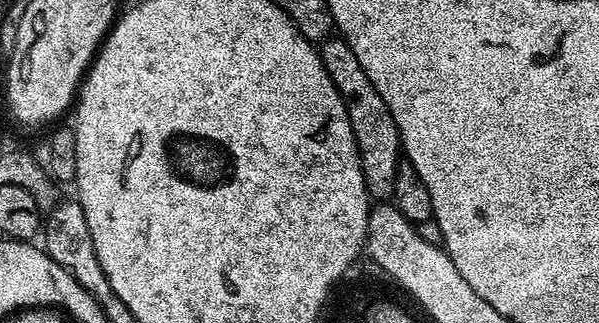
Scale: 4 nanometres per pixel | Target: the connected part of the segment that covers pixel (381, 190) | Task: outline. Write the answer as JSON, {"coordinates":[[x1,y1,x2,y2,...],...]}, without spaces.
{"coordinates":[[329,39,323,42,318,52,326,67,326,75,330,75,334,87,338,87,342,95,344,106,348,108,350,127,354,127,354,139,369,198,376,203,387,202,392,197,396,168,402,160,402,146,398,127,394,123,394,115,390,115,390,107,382,103,382,95,374,91,374,83,370,83,366,71,362,71,362,63,358,63,354,51,350,51,350,47,343,39]]}

